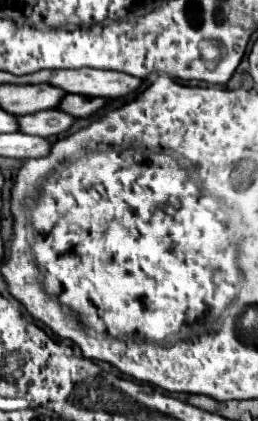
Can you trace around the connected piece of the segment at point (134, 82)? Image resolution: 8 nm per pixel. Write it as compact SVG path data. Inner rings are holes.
M78 68L78 70L54 70L52 84L82 96L102 96L102 98L122 98L140 88L142 80L130 74L112 72L112 70L94 70L94 68Z

